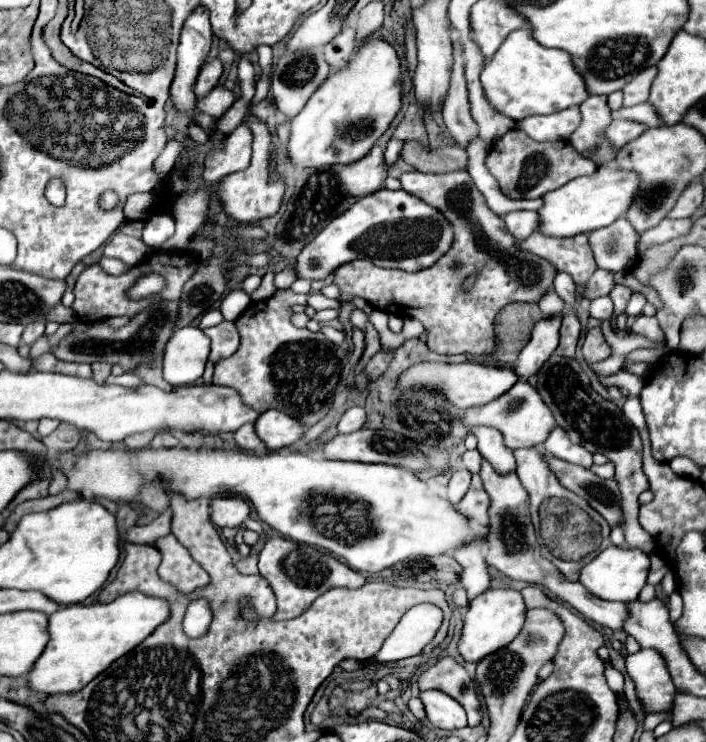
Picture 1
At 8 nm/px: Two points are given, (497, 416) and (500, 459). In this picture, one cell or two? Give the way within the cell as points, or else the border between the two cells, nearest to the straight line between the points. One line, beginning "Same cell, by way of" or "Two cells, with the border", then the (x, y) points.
Two cells, with the border (471, 432), (472, 428), (480, 426), (495, 428), (498, 432), (502, 433), (504, 444), (508, 446), (508, 448), (511, 448), (513, 451)

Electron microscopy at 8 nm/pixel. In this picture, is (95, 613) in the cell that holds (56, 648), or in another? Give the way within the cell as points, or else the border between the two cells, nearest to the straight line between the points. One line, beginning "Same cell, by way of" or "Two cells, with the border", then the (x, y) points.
Same cell, by way of (74, 633)

